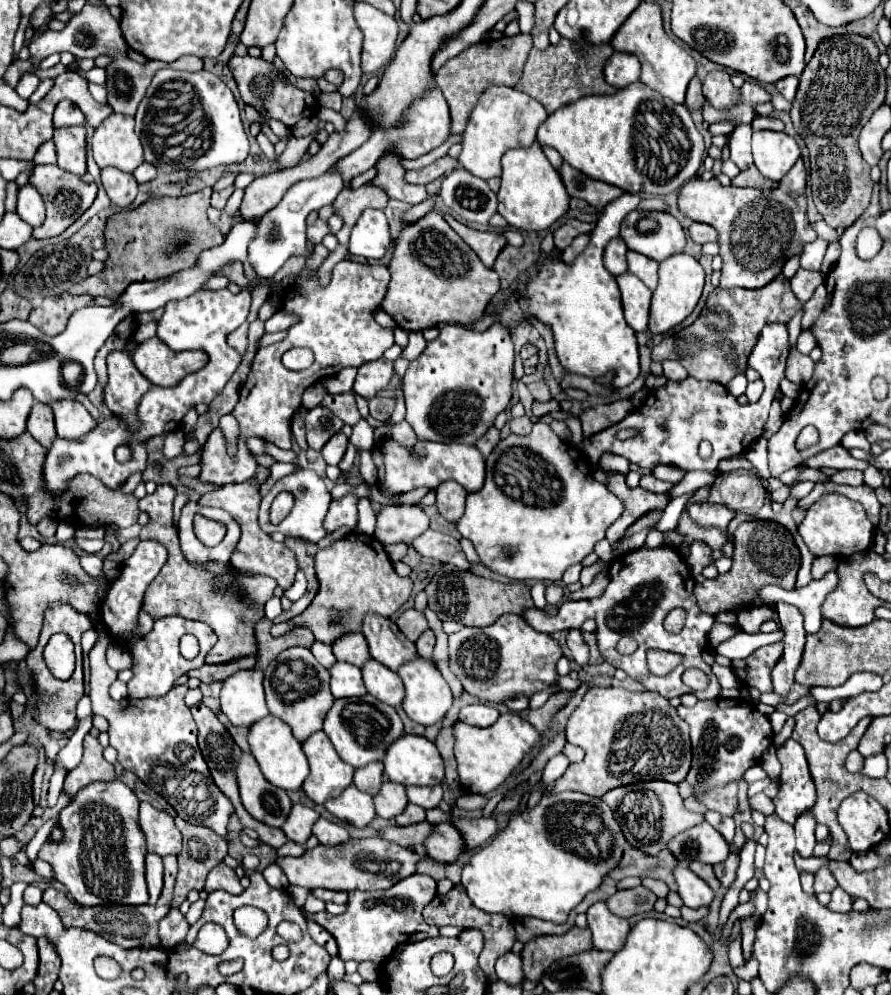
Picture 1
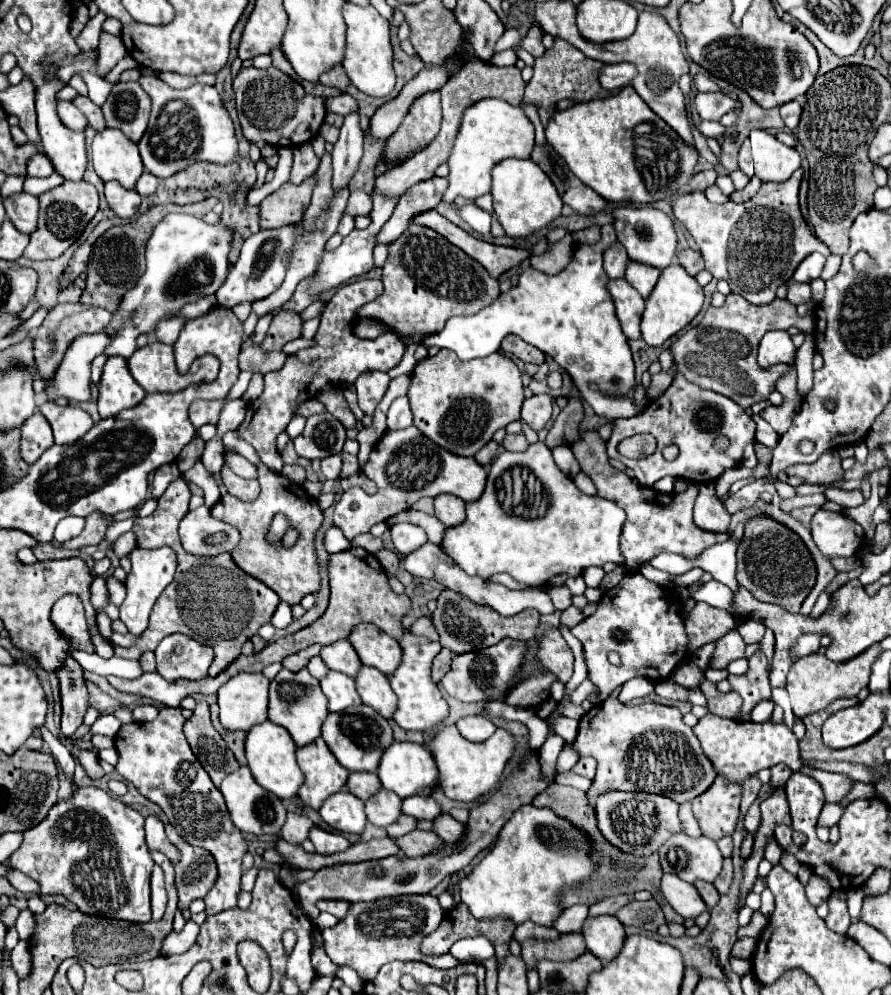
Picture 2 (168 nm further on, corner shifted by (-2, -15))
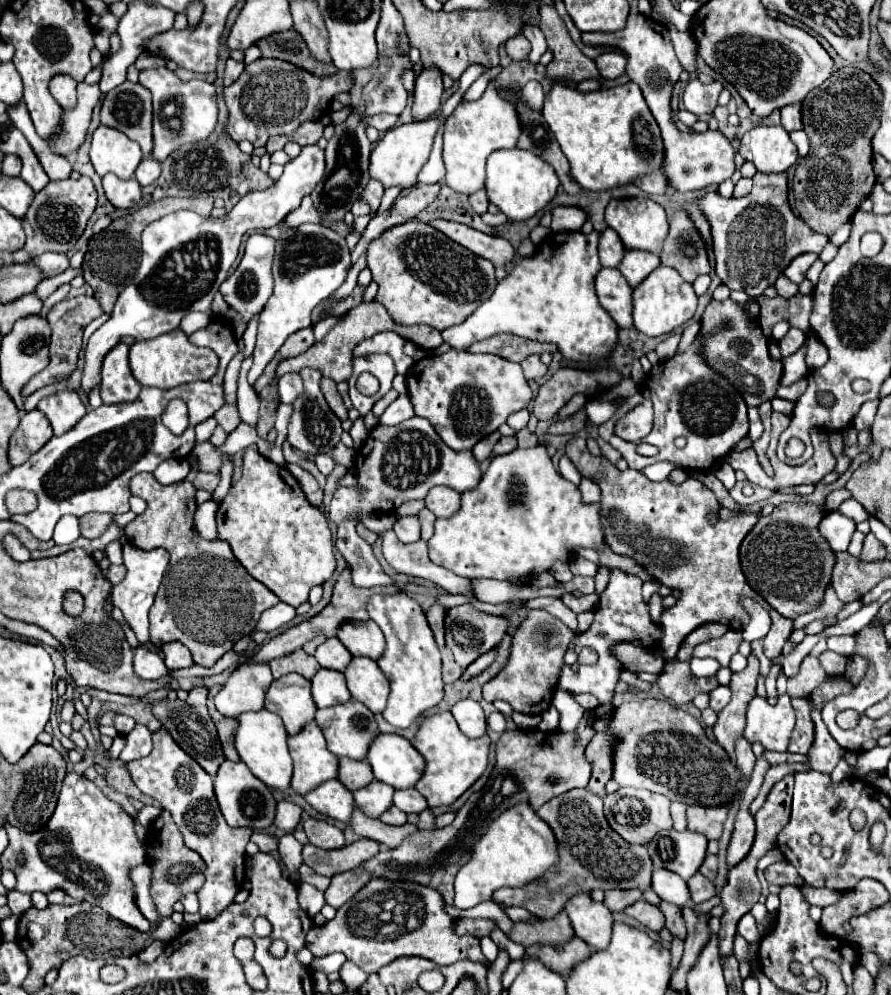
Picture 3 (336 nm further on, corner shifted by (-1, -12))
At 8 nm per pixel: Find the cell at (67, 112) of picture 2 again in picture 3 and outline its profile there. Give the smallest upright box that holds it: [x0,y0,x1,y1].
[50,75,76,109]

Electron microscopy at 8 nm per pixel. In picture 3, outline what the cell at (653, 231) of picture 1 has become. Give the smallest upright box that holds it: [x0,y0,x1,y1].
[606,199,668,253]

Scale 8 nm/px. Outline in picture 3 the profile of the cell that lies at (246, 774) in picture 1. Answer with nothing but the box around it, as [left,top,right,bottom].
[214,761,276,829]

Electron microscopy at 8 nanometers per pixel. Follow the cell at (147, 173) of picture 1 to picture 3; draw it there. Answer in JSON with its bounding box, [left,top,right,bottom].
[136,157,160,187]

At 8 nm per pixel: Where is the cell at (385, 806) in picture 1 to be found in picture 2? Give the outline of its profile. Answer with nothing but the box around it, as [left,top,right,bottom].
[365,788,401,828]

